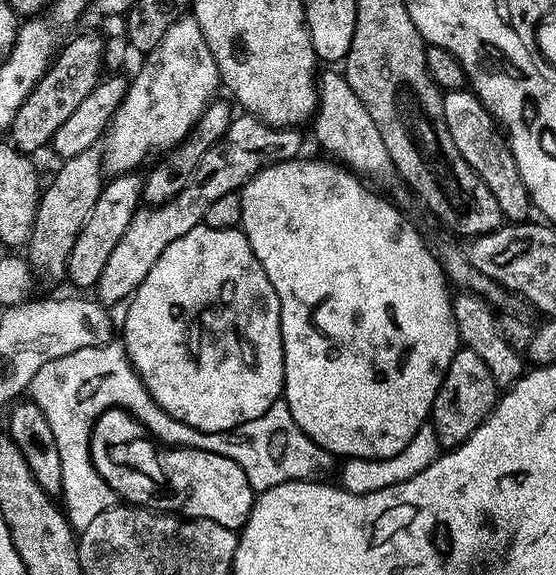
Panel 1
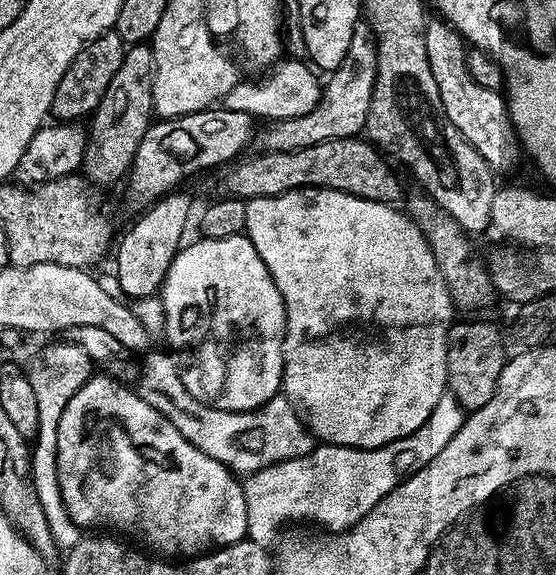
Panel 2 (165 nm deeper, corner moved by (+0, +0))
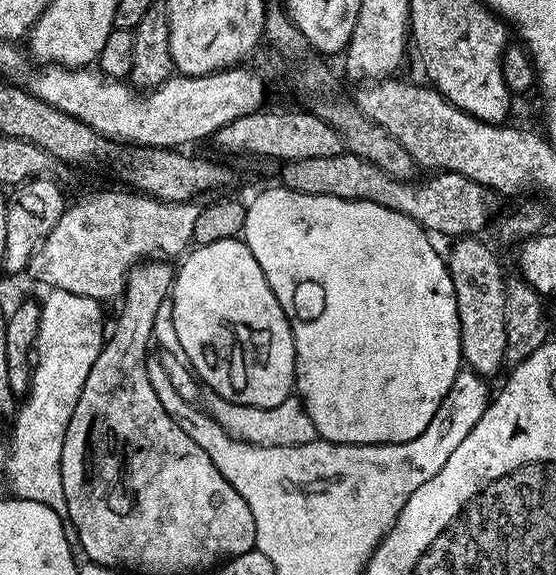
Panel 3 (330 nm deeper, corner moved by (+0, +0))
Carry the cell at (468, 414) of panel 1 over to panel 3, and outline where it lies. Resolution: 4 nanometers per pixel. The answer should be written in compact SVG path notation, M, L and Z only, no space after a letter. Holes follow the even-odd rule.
M460 238L455 241L452 253L447 253L448 273L454 282L454 298L458 306L460 323L460 354L463 363L479 376L492 378L499 368L505 367L506 354L506 275L500 269L500 260L480 241L480 238Z

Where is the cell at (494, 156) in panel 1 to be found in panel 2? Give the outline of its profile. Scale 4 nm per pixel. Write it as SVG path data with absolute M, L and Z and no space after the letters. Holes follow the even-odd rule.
M443 18L429 19L424 30L426 42L426 58L430 62L430 70L434 74L434 82L438 82L440 107L445 118L454 122L456 129L463 134L466 142L482 154L482 158L491 166L493 173L512 172L522 157L522 145L516 134L505 97L497 89L478 86L474 78L470 78L468 69L469 49L466 41L447 20Z

